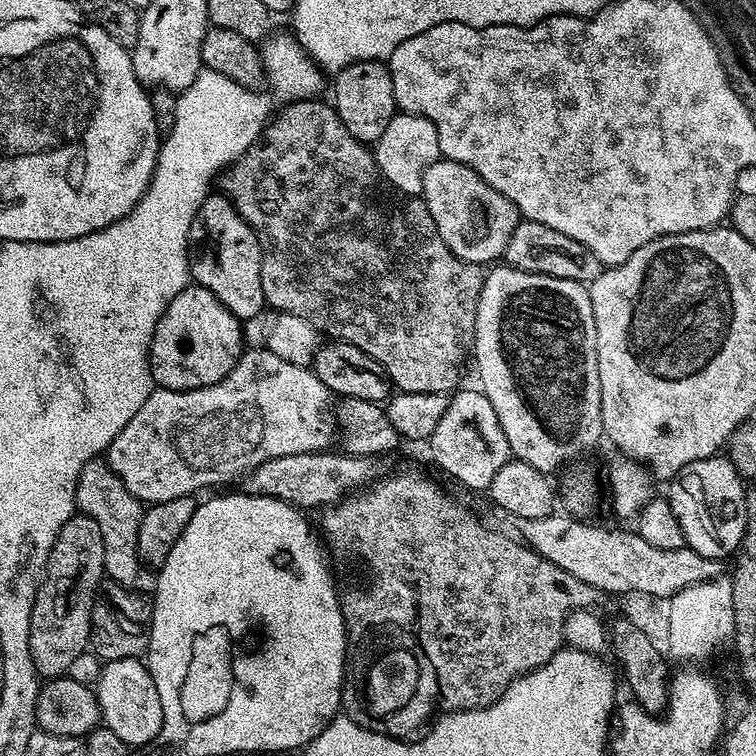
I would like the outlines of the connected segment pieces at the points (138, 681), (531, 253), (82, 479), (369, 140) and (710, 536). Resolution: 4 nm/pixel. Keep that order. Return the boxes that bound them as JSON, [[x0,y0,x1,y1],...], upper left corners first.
[[94,658,162,746],[503,219,602,286],[76,458,142,585],[330,60,398,146],[666,454,746,562]]

